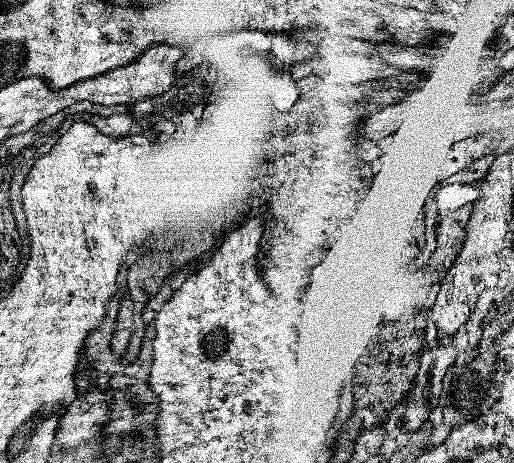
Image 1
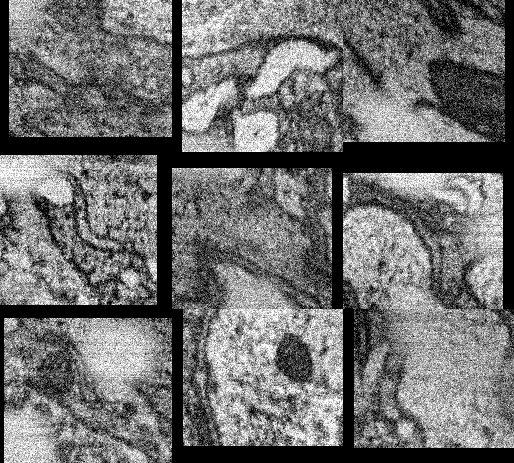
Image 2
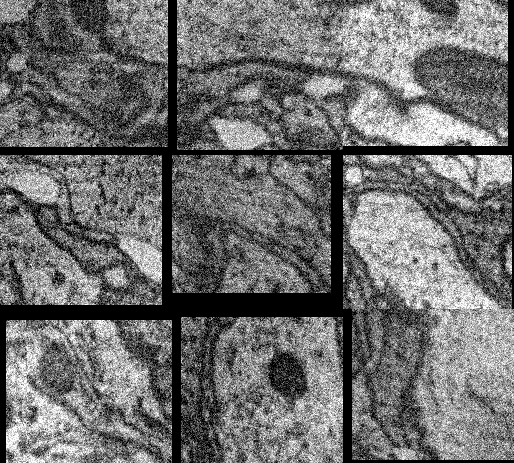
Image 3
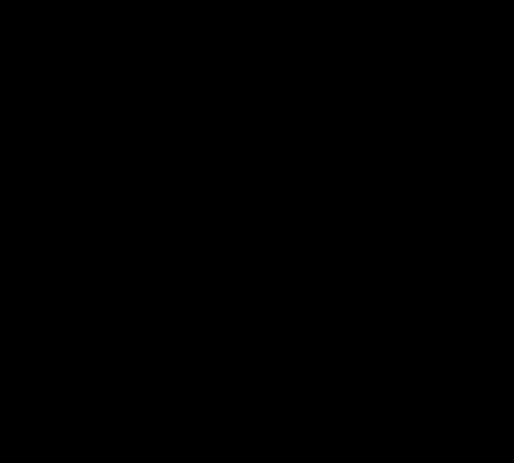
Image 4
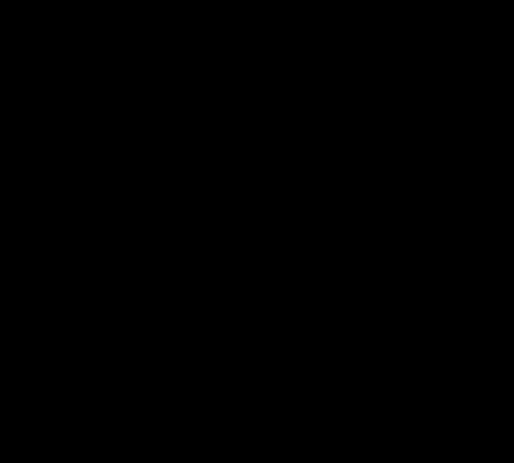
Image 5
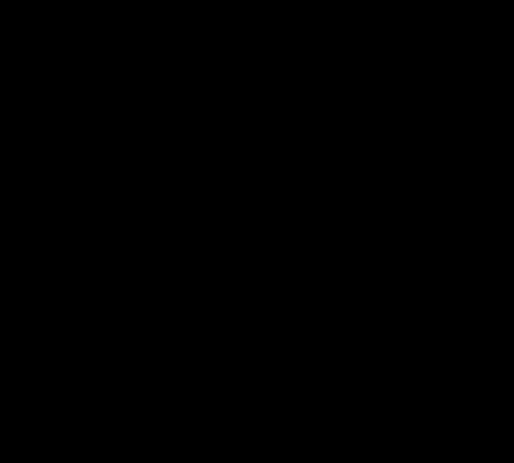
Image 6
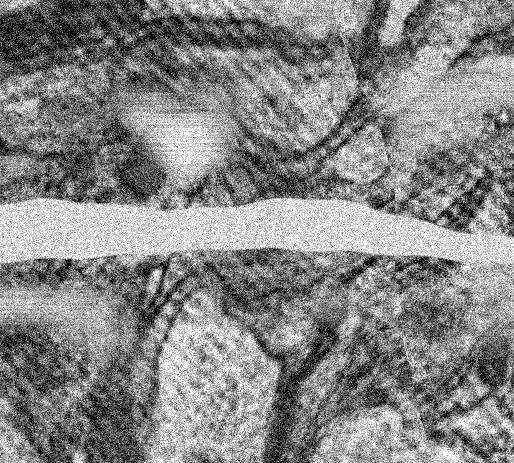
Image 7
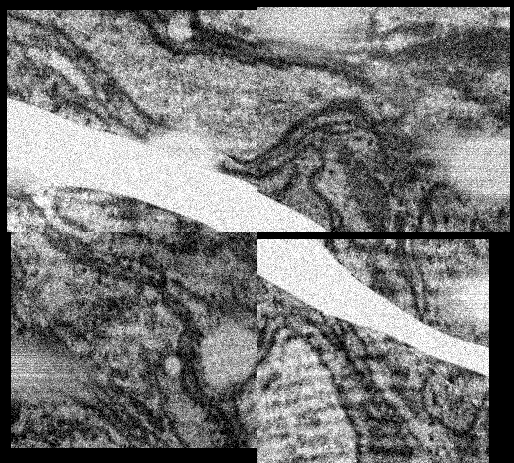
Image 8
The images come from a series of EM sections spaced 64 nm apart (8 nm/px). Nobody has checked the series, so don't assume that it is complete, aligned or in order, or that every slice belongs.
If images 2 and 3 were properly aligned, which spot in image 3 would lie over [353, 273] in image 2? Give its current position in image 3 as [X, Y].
[358, 246]

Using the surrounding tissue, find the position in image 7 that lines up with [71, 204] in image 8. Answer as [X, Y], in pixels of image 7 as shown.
[449, 143]

